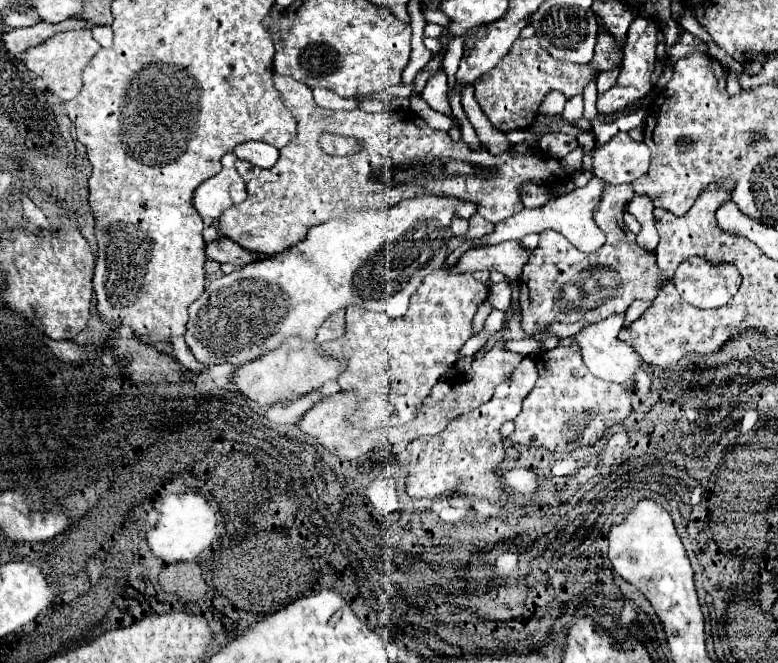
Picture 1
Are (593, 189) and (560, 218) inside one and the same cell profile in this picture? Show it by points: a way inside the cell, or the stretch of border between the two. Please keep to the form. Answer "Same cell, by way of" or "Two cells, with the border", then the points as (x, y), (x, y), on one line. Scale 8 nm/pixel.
Same cell, by way of (579, 207)

